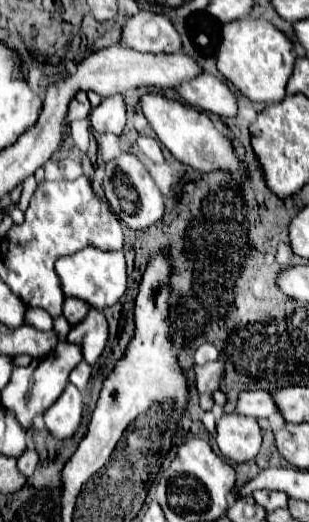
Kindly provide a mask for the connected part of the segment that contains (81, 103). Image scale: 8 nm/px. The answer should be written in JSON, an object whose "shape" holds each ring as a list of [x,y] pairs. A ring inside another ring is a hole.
{"shape":[[[77,91],[77,95],[71,99],[69,103],[69,113],[67,113],[67,123],[75,121],[75,119],[83,119],[89,115],[89,109],[91,109],[91,103],[87,99],[87,93],[85,91]]]}

